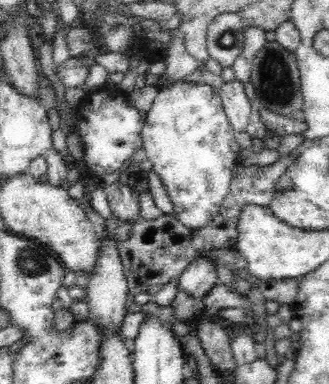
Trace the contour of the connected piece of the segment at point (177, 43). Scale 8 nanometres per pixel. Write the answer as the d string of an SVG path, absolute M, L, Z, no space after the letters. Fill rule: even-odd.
M180 29L173 30L174 38L168 48L168 57L163 62L166 64L166 72L161 77L159 84L176 84L176 82L187 82L188 76L201 67L201 63L193 58L186 45L184 45L184 34Z

